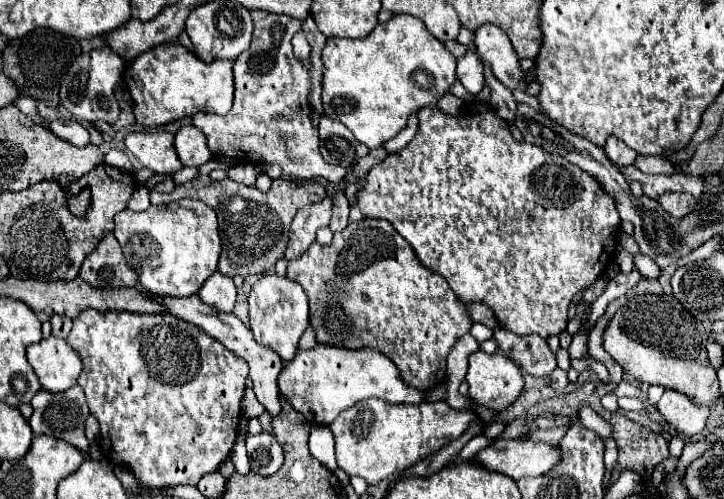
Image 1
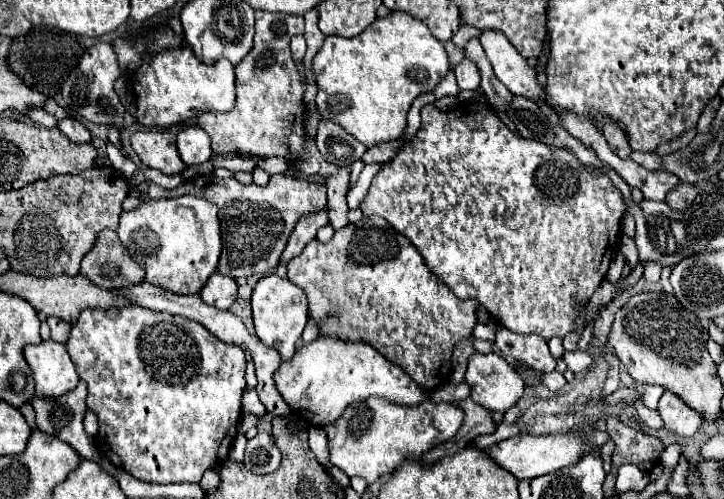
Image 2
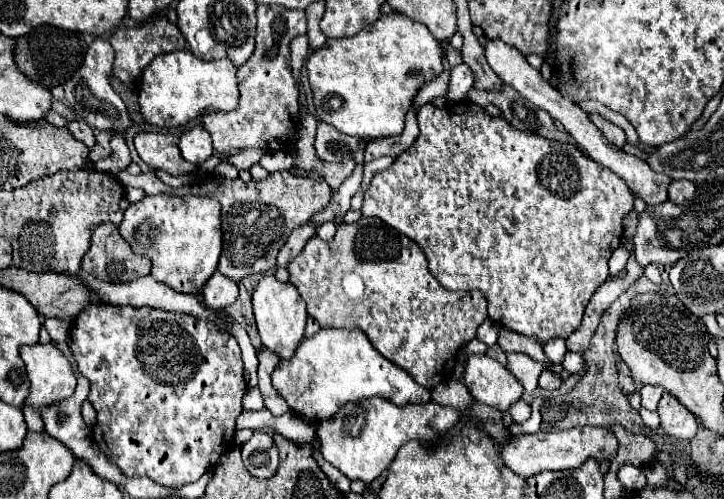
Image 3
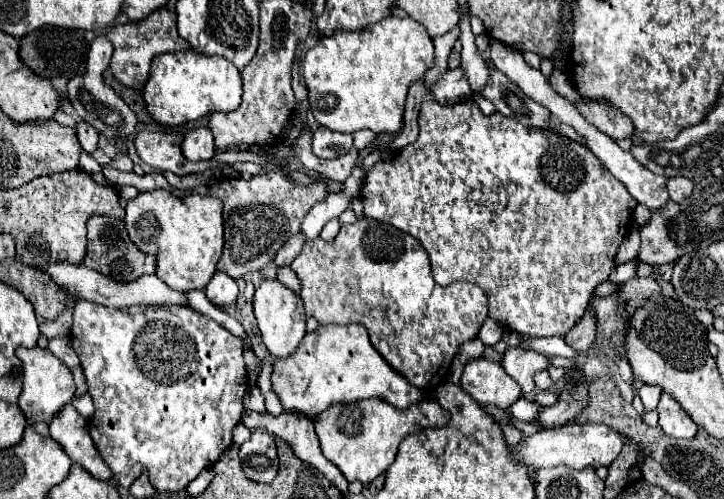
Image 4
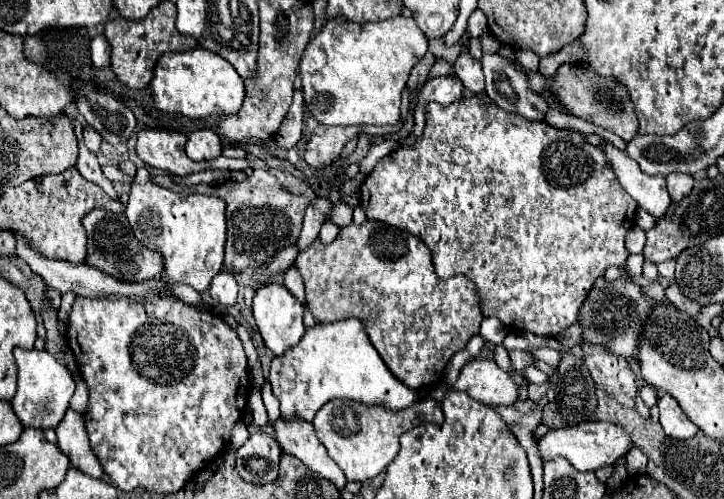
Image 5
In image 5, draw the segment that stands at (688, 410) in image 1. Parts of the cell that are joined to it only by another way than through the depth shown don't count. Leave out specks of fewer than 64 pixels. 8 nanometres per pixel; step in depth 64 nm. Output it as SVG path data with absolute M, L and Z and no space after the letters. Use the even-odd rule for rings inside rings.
M662 394L658 398L658 408L660 408L660 424L666 432L666 436L686 440L698 432L698 426L686 418L682 408L670 394Z

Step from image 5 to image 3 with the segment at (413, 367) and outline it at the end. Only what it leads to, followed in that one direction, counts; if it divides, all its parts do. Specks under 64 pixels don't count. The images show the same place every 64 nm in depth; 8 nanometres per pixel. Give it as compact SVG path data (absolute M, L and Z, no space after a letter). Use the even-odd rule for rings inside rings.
M360 218L360 226L356 222L340 224L330 242L312 236L302 252L288 264L288 272L306 302L308 316L322 328L360 328L384 358L406 370L416 384L430 390L450 380L456 364L454 356L458 356L466 342L476 338L478 326L488 318L486 298L482 298L478 290L452 294L442 288L430 274L422 248L378 218Z

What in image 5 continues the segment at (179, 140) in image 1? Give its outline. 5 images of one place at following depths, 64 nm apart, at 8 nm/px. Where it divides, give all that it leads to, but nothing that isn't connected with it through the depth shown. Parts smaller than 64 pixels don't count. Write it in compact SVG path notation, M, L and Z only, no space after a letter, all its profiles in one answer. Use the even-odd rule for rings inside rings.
M194 130L188 134L186 154L196 162L218 158L222 154L222 142L214 130Z

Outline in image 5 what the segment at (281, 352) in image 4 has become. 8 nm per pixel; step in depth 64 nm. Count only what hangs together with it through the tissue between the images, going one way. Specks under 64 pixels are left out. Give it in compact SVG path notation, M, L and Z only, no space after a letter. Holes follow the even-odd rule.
M266 284L266 286L260 286L256 290L254 318L256 318L258 330L260 330L262 338L264 338L264 344L276 356L282 356L288 348L296 346L300 342L300 338L304 336L306 328L302 324L302 314L304 314L304 306L288 292L286 286L282 286L282 284Z

